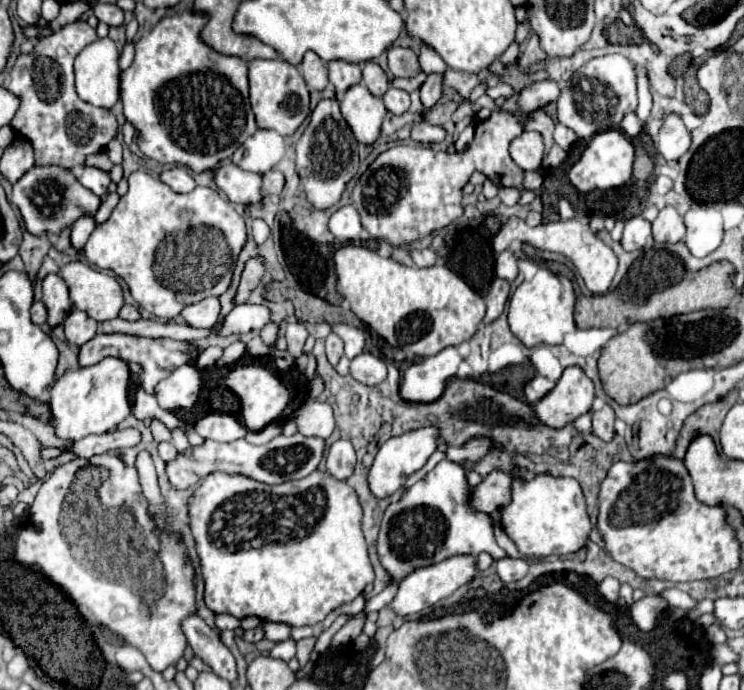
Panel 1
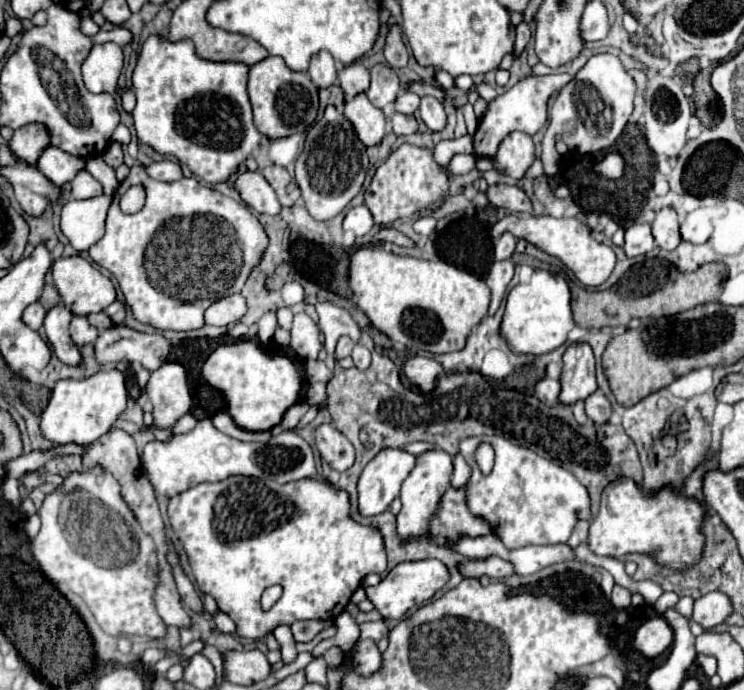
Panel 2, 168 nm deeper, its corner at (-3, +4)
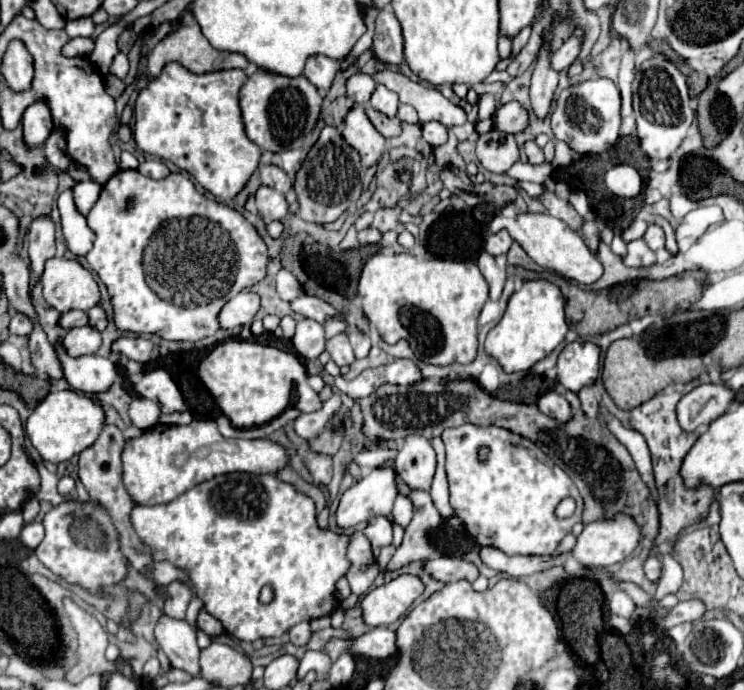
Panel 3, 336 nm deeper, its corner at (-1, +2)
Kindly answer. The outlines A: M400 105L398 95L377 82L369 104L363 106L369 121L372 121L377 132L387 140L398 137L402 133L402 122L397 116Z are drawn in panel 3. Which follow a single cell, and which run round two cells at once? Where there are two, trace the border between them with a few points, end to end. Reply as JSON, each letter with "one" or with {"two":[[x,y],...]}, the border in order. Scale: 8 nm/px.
{"A":{"two":[[368,104],[387,116],[396,116]]}}

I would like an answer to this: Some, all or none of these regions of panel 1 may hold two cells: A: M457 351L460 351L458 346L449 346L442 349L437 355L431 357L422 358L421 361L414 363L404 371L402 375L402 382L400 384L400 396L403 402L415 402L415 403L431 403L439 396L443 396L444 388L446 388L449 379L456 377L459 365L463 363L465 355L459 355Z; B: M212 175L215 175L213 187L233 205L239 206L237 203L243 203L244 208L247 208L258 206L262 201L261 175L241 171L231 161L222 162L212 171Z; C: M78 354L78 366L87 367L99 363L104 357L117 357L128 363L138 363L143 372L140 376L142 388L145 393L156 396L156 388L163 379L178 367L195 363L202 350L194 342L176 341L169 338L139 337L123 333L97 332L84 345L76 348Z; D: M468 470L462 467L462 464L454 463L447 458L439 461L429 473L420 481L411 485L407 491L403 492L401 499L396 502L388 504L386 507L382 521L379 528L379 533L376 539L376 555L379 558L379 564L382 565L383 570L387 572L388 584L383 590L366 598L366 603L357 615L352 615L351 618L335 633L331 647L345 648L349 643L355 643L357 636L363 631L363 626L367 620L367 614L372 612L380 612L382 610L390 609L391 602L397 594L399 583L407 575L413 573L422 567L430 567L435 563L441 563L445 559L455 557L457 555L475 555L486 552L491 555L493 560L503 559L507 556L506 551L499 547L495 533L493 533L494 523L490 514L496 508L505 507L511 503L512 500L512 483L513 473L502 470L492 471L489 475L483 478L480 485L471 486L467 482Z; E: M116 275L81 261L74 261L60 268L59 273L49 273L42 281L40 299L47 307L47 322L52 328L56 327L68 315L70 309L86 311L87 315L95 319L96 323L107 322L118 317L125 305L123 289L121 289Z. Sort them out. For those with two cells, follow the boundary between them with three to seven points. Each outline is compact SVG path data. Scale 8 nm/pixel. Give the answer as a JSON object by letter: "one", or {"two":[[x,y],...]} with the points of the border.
{"A":"one","B":"one","C":"one","D":{"two":[[472,486],[470,503],[477,510],[482,510],[489,514]]},"E":{"two":[[57,274],[66,284],[72,307]]}}

